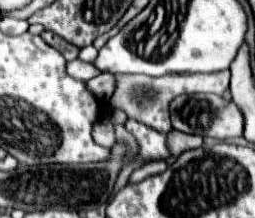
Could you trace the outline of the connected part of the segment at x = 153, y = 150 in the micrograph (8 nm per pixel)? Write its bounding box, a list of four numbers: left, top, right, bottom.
[126,118,170,160]

